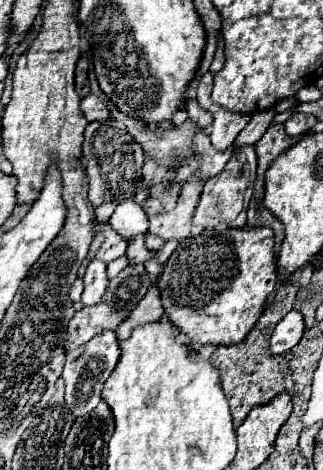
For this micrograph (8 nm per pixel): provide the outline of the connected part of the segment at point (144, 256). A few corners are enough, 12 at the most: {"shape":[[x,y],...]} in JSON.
{"shape":[[144,237],[128,243],[126,257],[130,263],[144,263],[158,253],[146,249]]}

